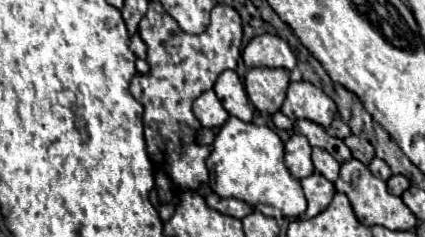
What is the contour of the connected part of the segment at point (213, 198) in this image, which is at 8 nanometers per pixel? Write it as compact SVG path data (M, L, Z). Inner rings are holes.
M208 193L204 199L206 199L208 207L216 209L222 215L230 215L230 217L242 219L248 213L252 213L252 207L248 203L244 203L244 201L240 201L240 199L222 199L216 193Z

